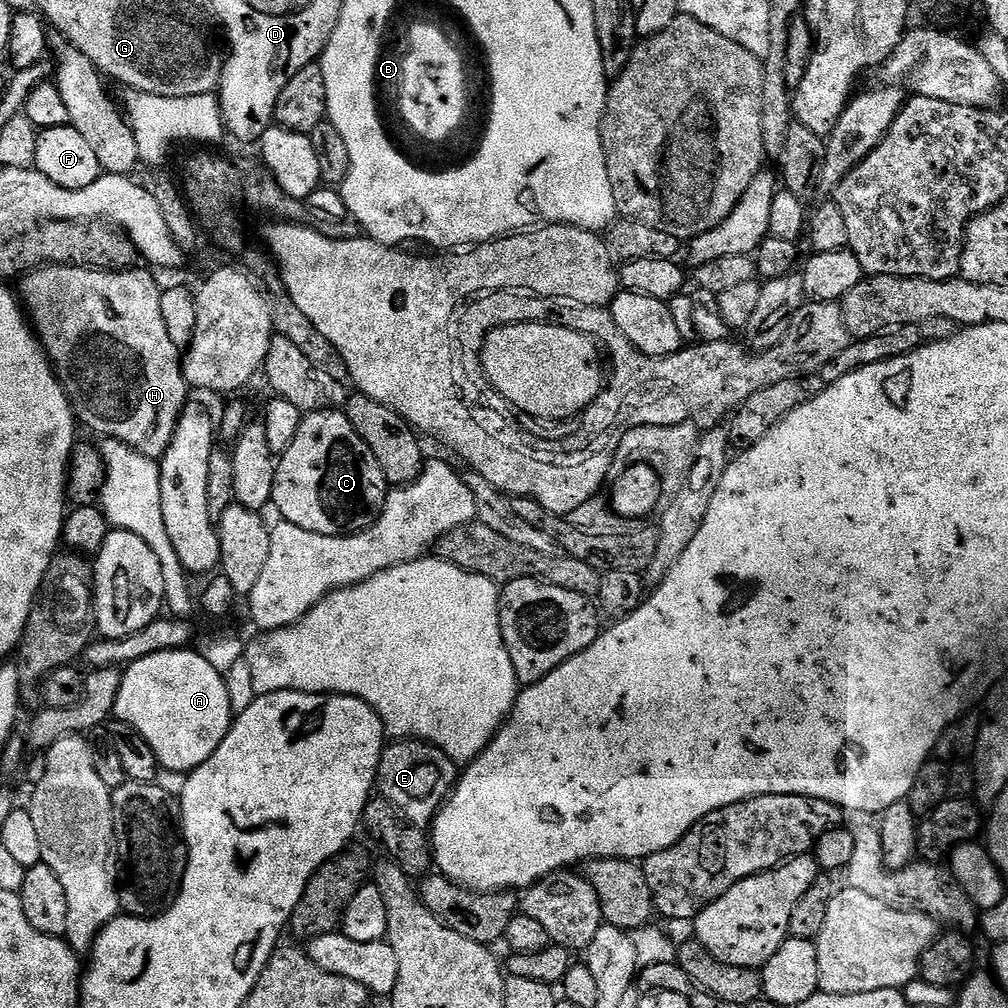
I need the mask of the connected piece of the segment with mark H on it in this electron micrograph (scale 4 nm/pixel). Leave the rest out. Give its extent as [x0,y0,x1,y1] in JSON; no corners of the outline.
[18,264,190,461]

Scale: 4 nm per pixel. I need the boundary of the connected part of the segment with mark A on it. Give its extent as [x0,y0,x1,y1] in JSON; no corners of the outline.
[115,650,234,774]

